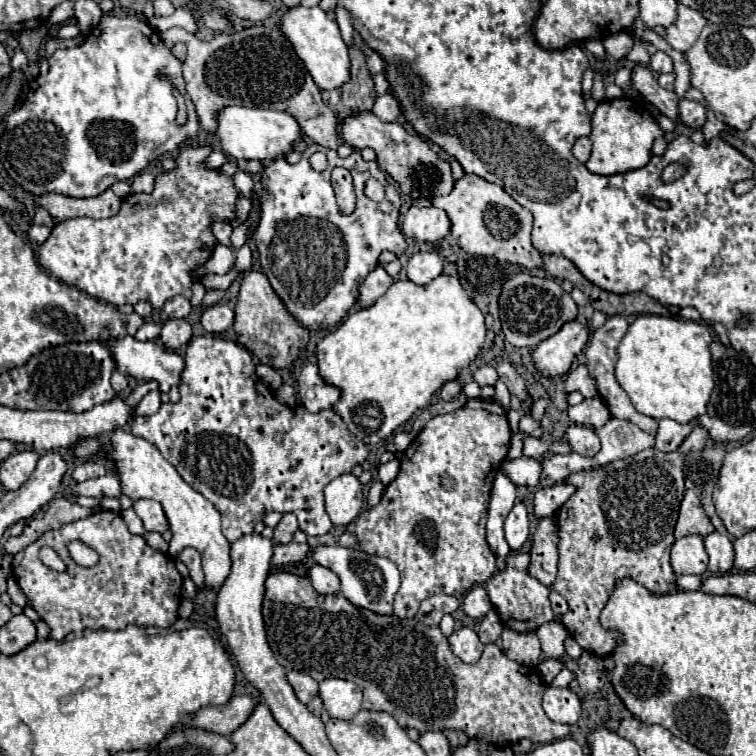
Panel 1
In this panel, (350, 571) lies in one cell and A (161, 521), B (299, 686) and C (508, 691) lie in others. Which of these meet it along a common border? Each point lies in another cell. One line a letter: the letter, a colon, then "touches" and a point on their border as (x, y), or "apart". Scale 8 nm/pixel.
A: apart
B: apart
C: touches (362, 607)

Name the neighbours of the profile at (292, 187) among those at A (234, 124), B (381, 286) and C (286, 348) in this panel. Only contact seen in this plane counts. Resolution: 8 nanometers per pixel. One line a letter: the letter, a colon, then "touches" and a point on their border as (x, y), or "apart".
A: touches (275, 159)
B: touches (363, 280)
C: touches (283, 302)

